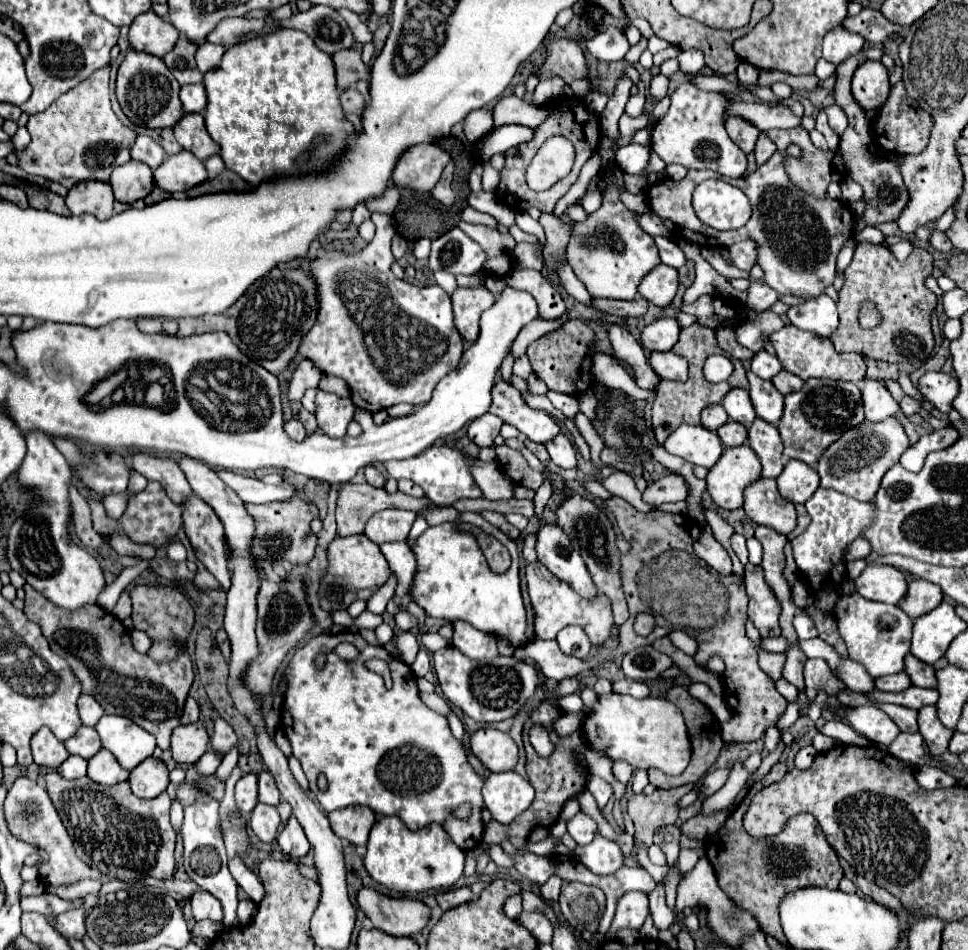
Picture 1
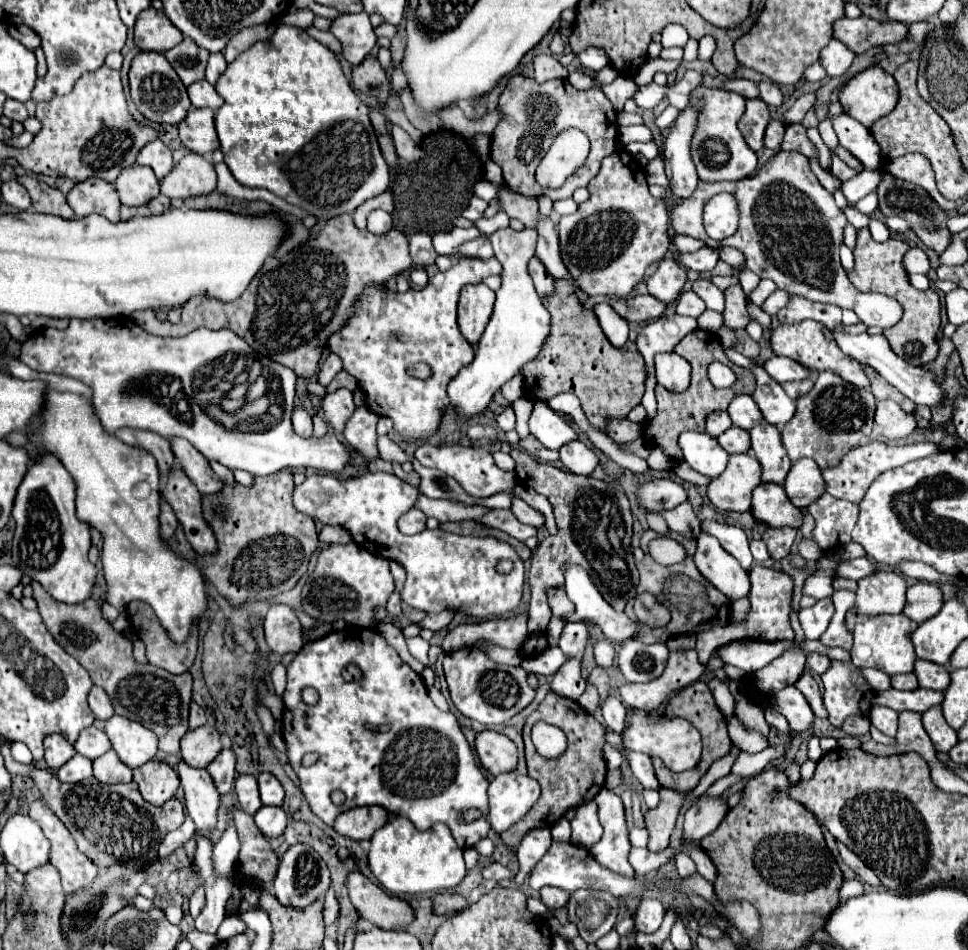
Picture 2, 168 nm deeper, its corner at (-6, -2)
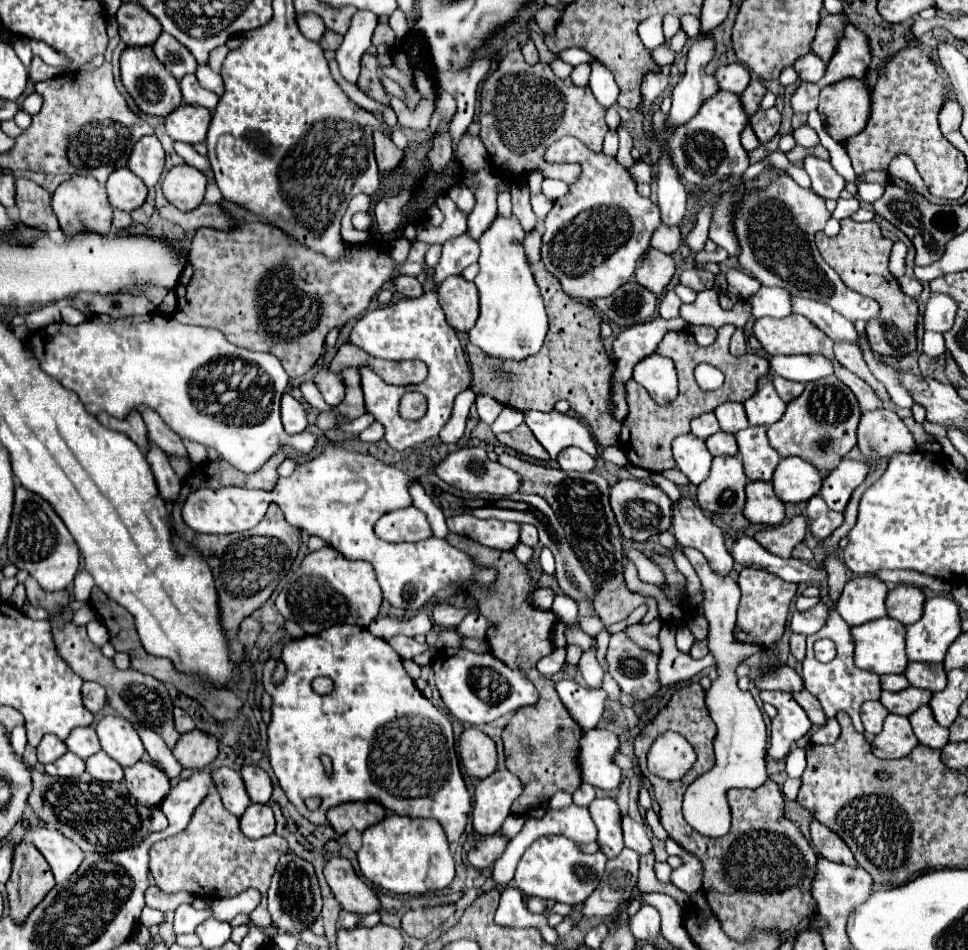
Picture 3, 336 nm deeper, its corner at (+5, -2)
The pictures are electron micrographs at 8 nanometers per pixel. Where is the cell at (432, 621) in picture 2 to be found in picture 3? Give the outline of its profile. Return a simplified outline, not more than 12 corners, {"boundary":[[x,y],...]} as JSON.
{"boundary":[[436,602],[430,610],[434,624],[454,628],[468,610],[448,602]]}

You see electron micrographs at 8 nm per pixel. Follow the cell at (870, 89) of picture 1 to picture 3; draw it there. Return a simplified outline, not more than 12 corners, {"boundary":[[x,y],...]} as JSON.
{"boundary":[[866,78],[822,88],[818,112],[844,142],[866,126],[872,92]]}

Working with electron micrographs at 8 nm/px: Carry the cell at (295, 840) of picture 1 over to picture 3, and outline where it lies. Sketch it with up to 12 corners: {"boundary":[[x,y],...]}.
{"boundary":[[280,856],[268,890],[272,922],[308,928],[322,910],[314,866]]}

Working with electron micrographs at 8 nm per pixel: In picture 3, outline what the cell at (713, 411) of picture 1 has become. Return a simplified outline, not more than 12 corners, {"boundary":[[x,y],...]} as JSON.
{"boundary":[[714,412],[692,420],[692,434],[700,440],[720,430]]}

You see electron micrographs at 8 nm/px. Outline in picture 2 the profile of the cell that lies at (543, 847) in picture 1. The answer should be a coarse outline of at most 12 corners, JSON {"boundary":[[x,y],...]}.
{"boundary":[[561,820],[551,828],[559,842],[571,840],[569,820]]}

